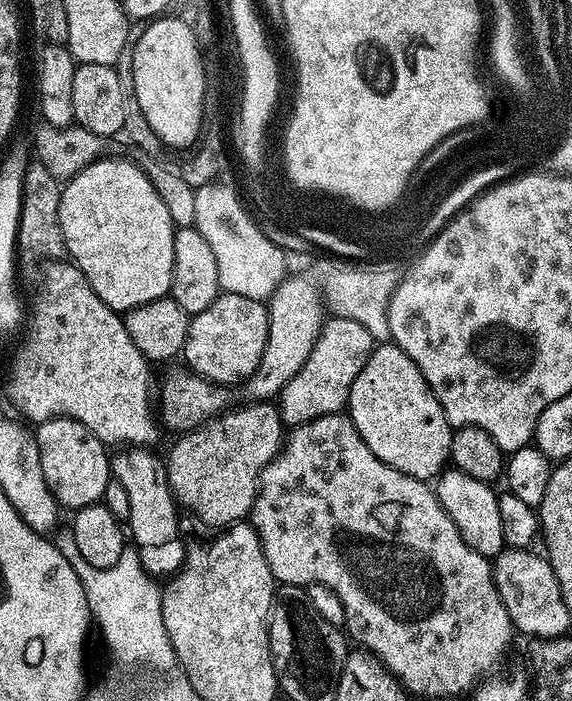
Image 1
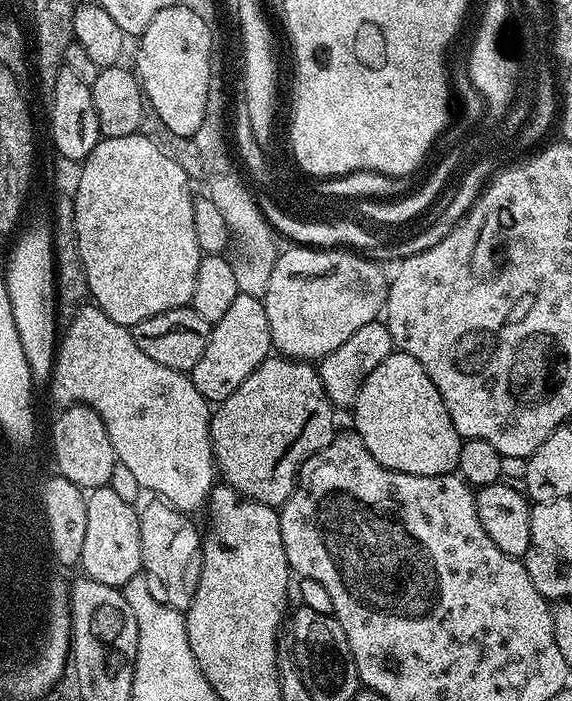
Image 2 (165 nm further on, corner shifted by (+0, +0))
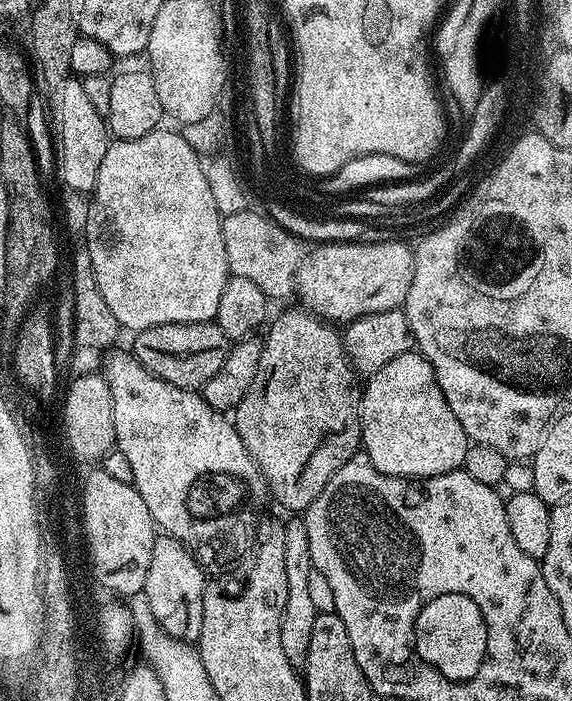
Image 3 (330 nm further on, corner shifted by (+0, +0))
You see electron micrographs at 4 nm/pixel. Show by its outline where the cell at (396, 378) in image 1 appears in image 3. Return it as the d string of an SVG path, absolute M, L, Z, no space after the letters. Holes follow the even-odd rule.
M416 350L398 354L398 358L386 362L382 370L367 377L360 393L360 438L363 451L370 462L382 470L382 474L409 478L441 476L463 469L470 447L468 435L462 430L462 422L454 418L454 410L450 410L430 362Z

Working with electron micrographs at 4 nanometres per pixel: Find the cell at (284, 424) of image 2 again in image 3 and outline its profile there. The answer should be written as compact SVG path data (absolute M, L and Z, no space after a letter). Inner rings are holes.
M311 311L308 312L284 312L272 325L270 325L271 323L267 325L267 328L269 327L268 337L265 335L262 340L264 349L258 358L258 374L254 374L254 382L250 382L250 390L234 410L236 433L240 435L252 461L260 467L260 473L264 475L264 482L271 499L273 496L282 507L289 508L292 514L303 513L305 508L309 508L314 502L314 498L318 498L318 494L322 494L322 486L326 486L326 482L330 482L330 478L336 471L342 466L346 466L346 462L350 462L350 458L357 455L362 448L360 438L361 381L358 379L358 374L352 369L351 364L349 364L348 355L344 353L344 341L341 333L339 331L335 332L332 329L335 327L329 326L321 317Z

